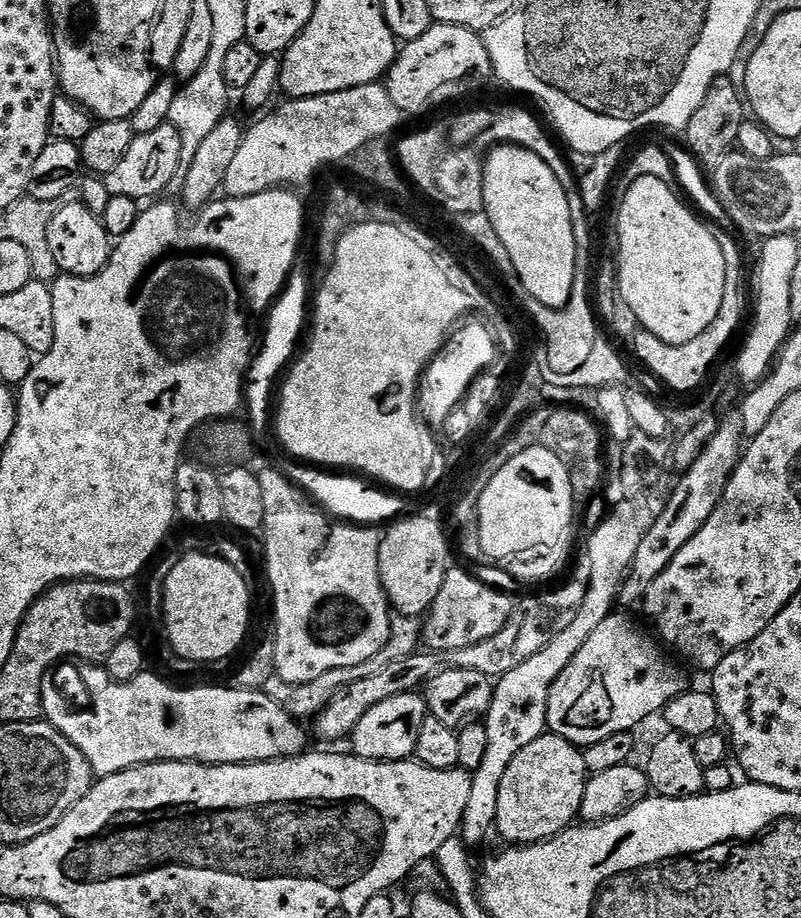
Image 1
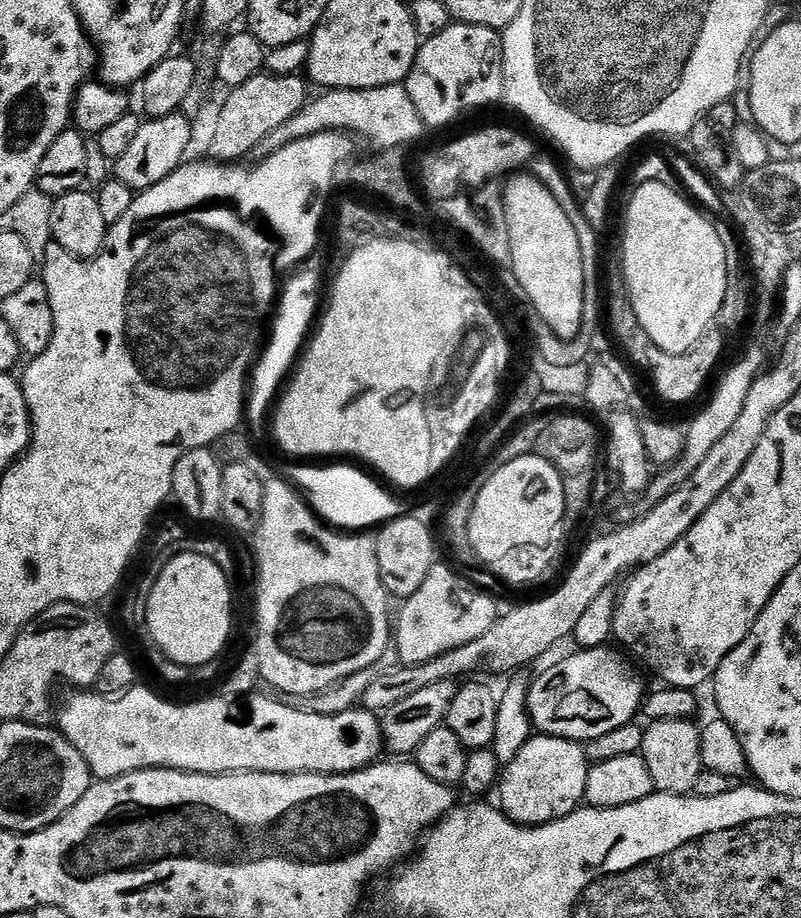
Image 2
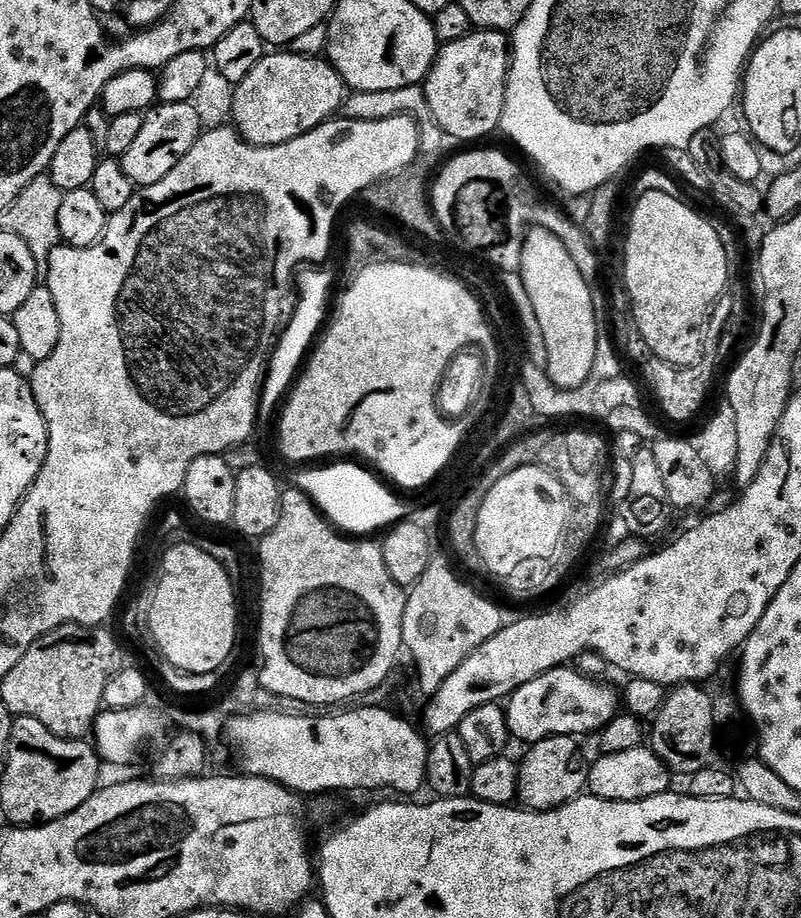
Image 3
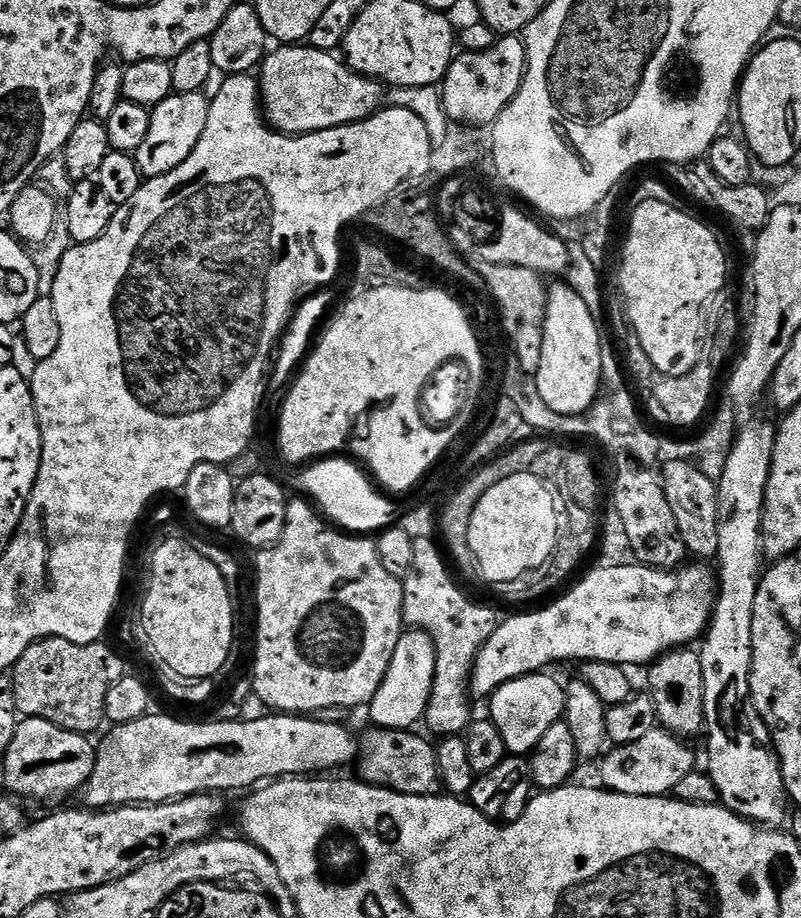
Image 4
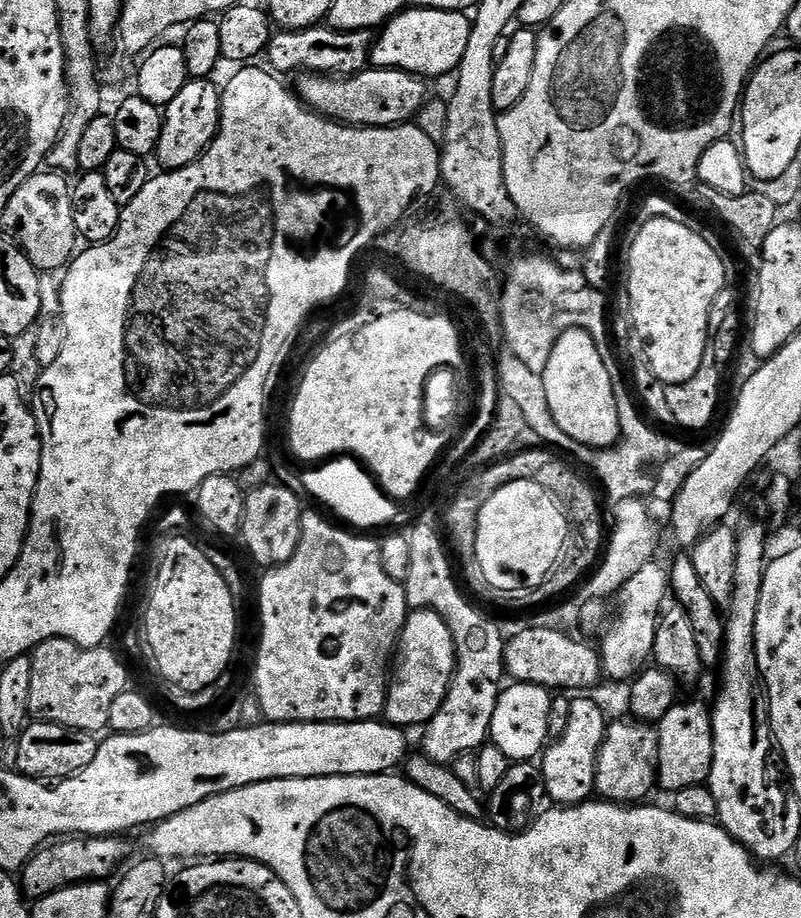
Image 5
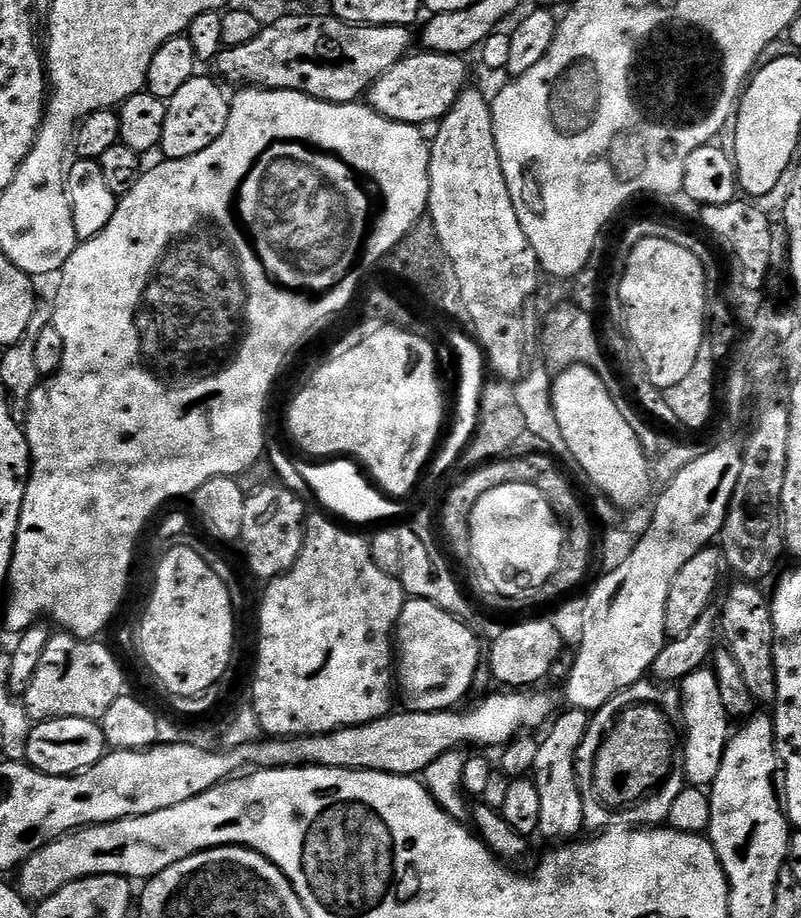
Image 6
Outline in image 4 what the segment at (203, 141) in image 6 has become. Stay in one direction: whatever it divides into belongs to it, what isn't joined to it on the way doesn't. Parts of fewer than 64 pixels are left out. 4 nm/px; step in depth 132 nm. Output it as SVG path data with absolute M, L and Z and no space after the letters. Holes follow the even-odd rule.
M178 92L151 109L150 130L134 154L141 177L170 174L170 170L182 166L182 162L194 154L194 146L198 146L206 130L209 103L209 97L204 92Z

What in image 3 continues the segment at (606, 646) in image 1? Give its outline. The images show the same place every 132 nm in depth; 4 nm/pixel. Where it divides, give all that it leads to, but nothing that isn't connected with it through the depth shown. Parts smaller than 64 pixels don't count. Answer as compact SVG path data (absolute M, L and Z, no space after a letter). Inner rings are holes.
M565 666L555 668L530 682L526 686L516 689L506 700L506 711L508 714L508 730L513 737L525 740L525 745L531 746L540 740L551 736L578 736L588 738L588 735L599 733L613 718L618 715L618 692L607 688L607 683L591 680L576 671L575 667Z

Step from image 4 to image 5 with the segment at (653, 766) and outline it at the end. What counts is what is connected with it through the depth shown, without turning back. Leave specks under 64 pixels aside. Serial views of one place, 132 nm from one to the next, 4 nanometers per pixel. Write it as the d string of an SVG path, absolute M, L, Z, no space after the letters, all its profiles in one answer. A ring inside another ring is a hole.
M678 702L658 724L659 744L656 747L656 774L658 784L668 794L686 786L704 784L712 769L714 734L709 705Z

